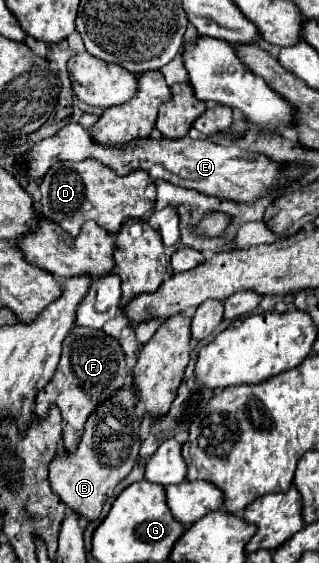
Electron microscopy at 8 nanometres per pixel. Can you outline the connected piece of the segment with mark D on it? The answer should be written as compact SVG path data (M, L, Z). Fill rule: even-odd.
M96 160L54 164L40 182L40 194L40 214L46 220L56 222L72 238L80 234L82 224L88 220L94 220L104 230L110 230L110 234L116 234L126 220L140 220L156 204L156 186L148 172L118 176Z

